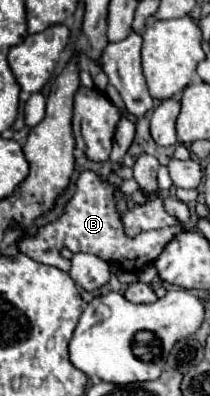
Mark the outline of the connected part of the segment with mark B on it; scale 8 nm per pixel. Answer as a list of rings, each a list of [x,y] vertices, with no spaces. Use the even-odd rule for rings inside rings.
[[[83,170],[75,180],[75,194],[65,204],[65,212],[55,222],[37,228],[35,236],[21,238],[17,244],[19,252],[27,254],[35,262],[59,268],[59,260],[61,260],[59,252],[61,252],[61,248],[69,248],[73,254],[77,254],[77,252],[95,254],[95,256],[103,258],[105,262],[119,266],[119,270],[123,270],[123,272],[135,272],[135,274],[141,272],[143,268],[139,268],[139,266],[149,266],[151,262],[155,262],[157,256],[163,252],[163,248],[177,234],[183,232],[183,226],[177,222],[175,226],[139,232],[135,238],[131,238],[123,230],[115,192],[117,192],[117,188],[113,184],[101,180],[99,174],[95,174],[93,170]]]

